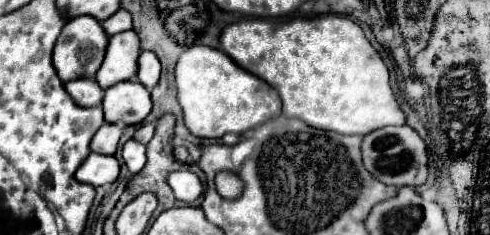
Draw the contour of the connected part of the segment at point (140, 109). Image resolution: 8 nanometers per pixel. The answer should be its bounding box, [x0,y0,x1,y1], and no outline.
[104,82,152,124]

